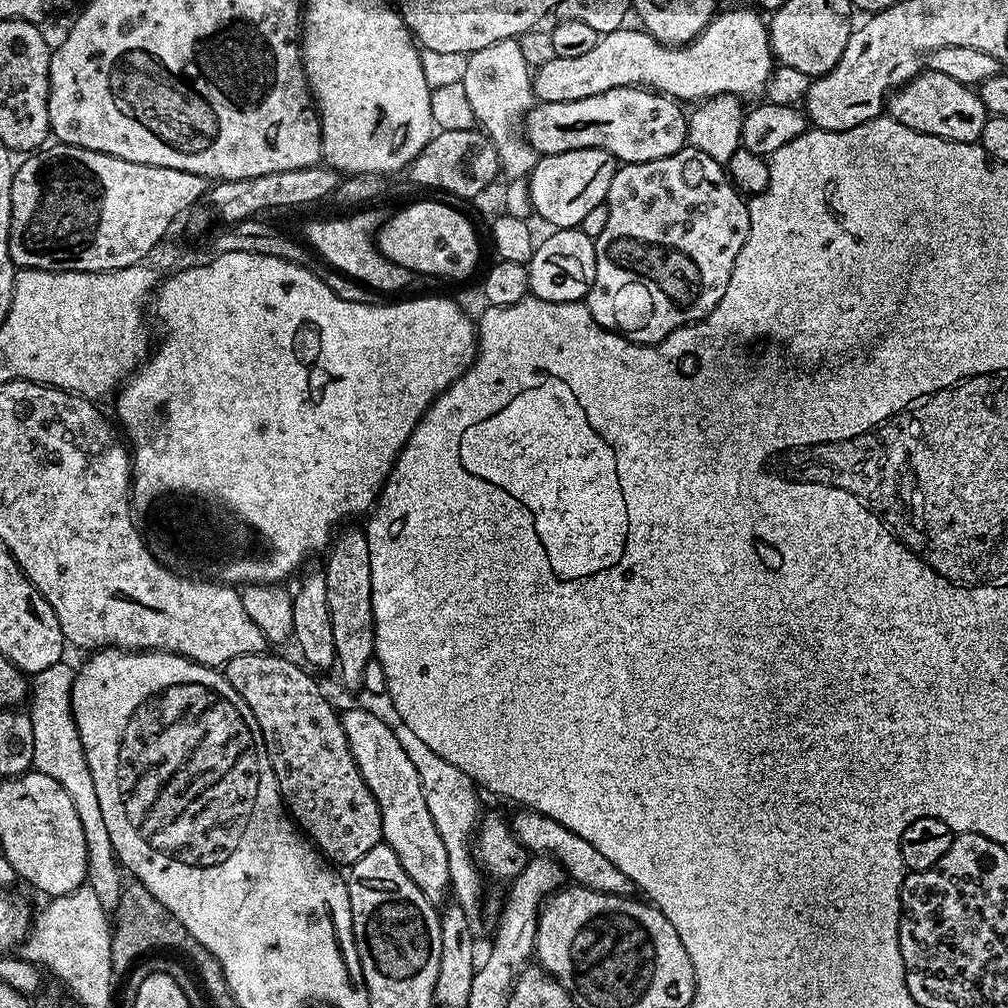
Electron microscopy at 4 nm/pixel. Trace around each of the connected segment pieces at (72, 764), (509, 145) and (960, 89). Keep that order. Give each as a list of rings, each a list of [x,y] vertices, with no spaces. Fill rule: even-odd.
[[[68,662],[46,666],[46,670],[35,673],[30,680],[30,715],[34,722],[34,762],[32,768],[46,774],[70,794],[74,810],[78,810],[78,822],[86,834],[88,850],[88,879],[102,906],[115,910],[120,906],[120,895],[124,892],[125,881],[120,880],[121,865],[110,842],[110,830],[106,830],[106,821],[102,818],[102,809],[98,802],[98,793],[94,790],[94,778],[90,778],[90,766],[82,750],[76,718],[72,713],[72,687],[76,682],[77,669]]]
[[[512,37],[469,53],[461,81],[477,123],[495,146],[499,173],[508,182],[528,177],[540,157],[522,131],[523,119],[534,103],[531,73],[519,41]]]
[[[921,70],[912,80],[899,85],[886,101],[887,115],[922,134],[971,144],[979,141],[982,126],[988,121],[989,111],[975,87],[954,82],[947,74]]]

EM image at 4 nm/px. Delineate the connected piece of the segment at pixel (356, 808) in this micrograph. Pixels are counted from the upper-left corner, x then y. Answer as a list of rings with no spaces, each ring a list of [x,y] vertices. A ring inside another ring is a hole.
[[[262,651],[230,658],[230,662],[223,665],[222,671],[230,686],[234,686],[238,694],[242,694],[246,706],[254,710],[254,718],[258,718],[258,726],[268,747],[280,795],[284,797],[285,809],[304,835],[333,865],[350,866],[358,862],[358,858],[362,858],[366,850],[374,850],[374,846],[383,841],[380,807],[354,762],[354,754],[350,754],[350,746],[346,742],[346,734],[340,721],[341,713],[332,709],[319,682],[312,677],[315,675],[307,667],[299,663],[296,665],[284,656],[268,655],[267,651]]]

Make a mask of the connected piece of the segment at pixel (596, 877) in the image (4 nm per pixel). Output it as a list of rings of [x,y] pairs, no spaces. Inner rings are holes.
[[[516,811],[520,812],[510,816],[512,833],[516,835],[521,846],[528,849],[529,853],[552,856],[564,867],[565,873],[571,879],[572,876],[576,879],[573,881],[579,887],[589,888],[595,892],[608,892],[612,896],[633,895],[634,886],[630,882],[630,878],[626,878],[626,874],[622,874],[622,870],[618,870],[618,866],[614,866],[614,862],[610,862],[610,858],[598,854],[598,850],[594,850],[594,846],[590,846],[590,842],[586,842],[586,838],[574,834],[566,826],[554,822],[554,818],[543,816],[541,812]]]

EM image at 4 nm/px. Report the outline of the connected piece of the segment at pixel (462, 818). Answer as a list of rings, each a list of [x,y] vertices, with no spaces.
[[[397,723],[394,726],[395,738],[402,745],[402,750],[406,752],[406,756],[413,762],[414,768],[418,772],[419,781],[422,782],[423,797],[426,798],[426,806],[430,811],[430,816],[434,819],[434,824],[438,829],[438,834],[442,837],[443,845],[446,846],[447,862],[449,863],[450,871],[450,890],[455,900],[463,913],[466,914],[467,924],[470,926],[474,934],[480,933],[482,928],[482,920],[480,918],[480,904],[482,902],[482,877],[479,867],[475,863],[474,854],[472,851],[472,837],[479,825],[482,811],[480,812],[480,802],[478,800],[478,786],[469,778],[468,774],[454,766],[452,762],[446,762],[446,758],[442,758],[440,754],[435,754],[434,750],[422,741],[422,738],[415,734],[410,726],[402,723]]]

